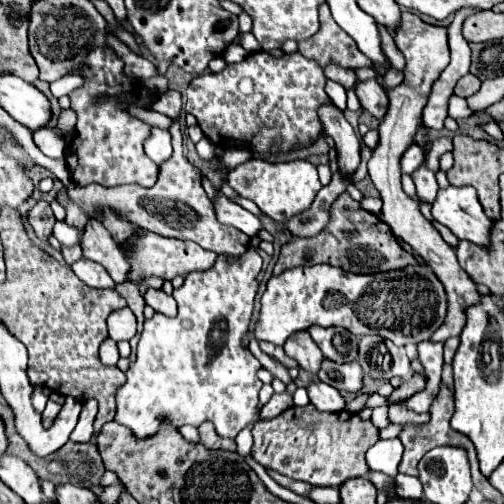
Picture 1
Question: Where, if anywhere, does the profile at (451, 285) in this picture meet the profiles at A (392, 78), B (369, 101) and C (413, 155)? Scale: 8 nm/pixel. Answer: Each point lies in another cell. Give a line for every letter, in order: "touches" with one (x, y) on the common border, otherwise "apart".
A: touches (399, 84)
B: touches (387, 104)
C: touches (401, 158)

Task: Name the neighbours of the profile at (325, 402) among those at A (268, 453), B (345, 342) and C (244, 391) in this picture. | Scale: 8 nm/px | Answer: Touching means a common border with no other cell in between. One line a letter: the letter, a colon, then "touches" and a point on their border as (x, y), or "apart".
A: touches (324, 411)
B: apart
C: apart

